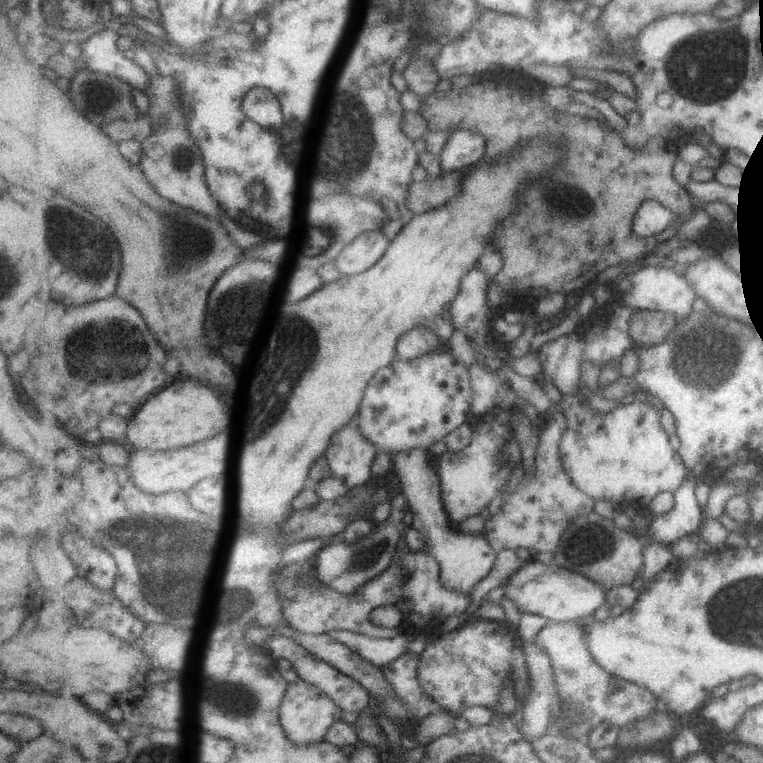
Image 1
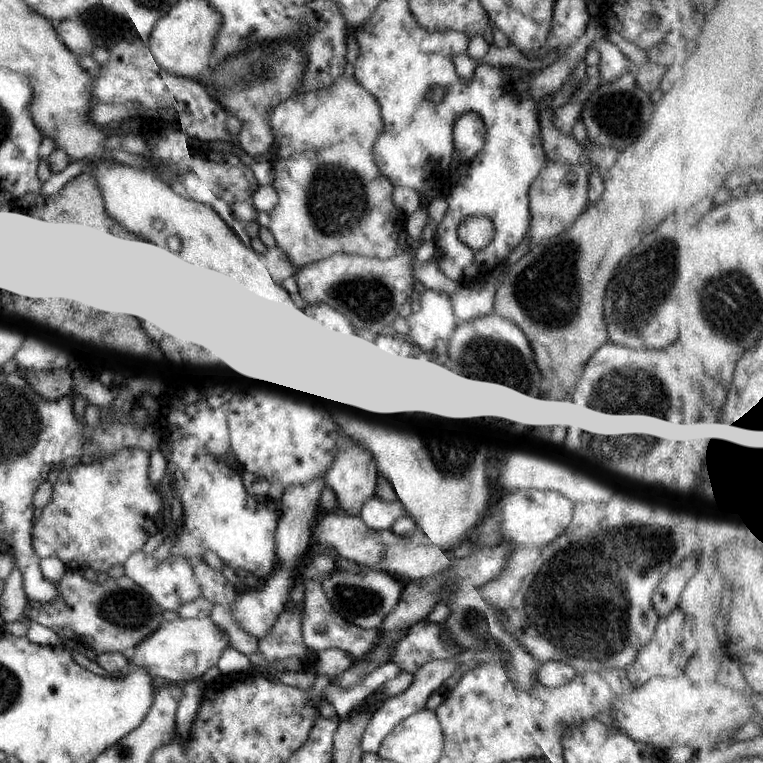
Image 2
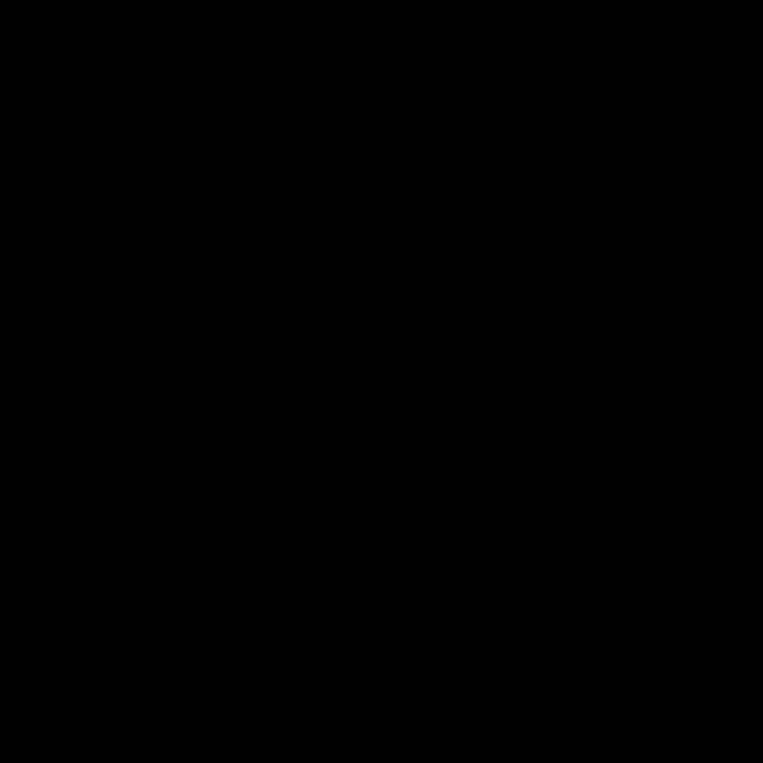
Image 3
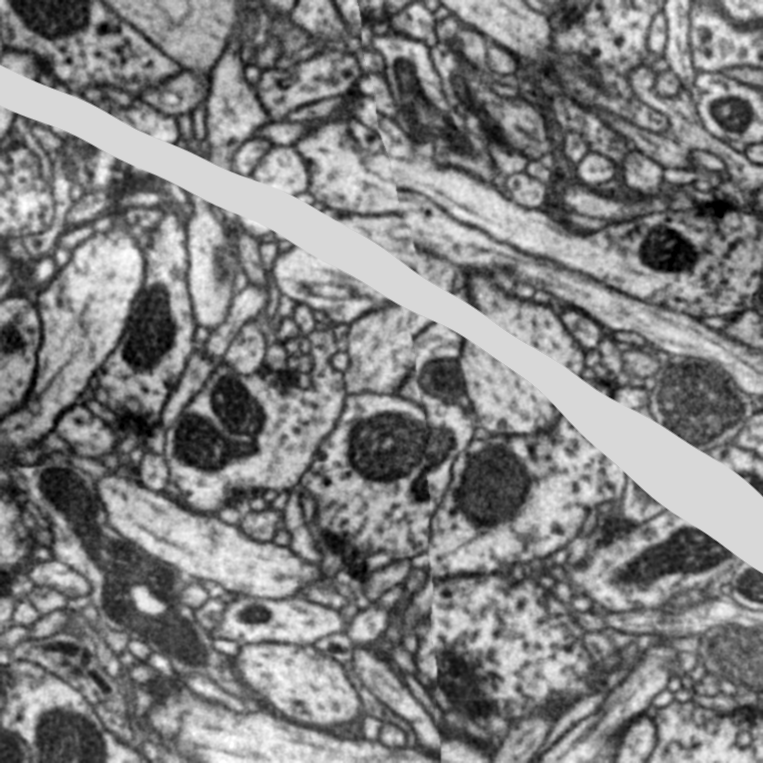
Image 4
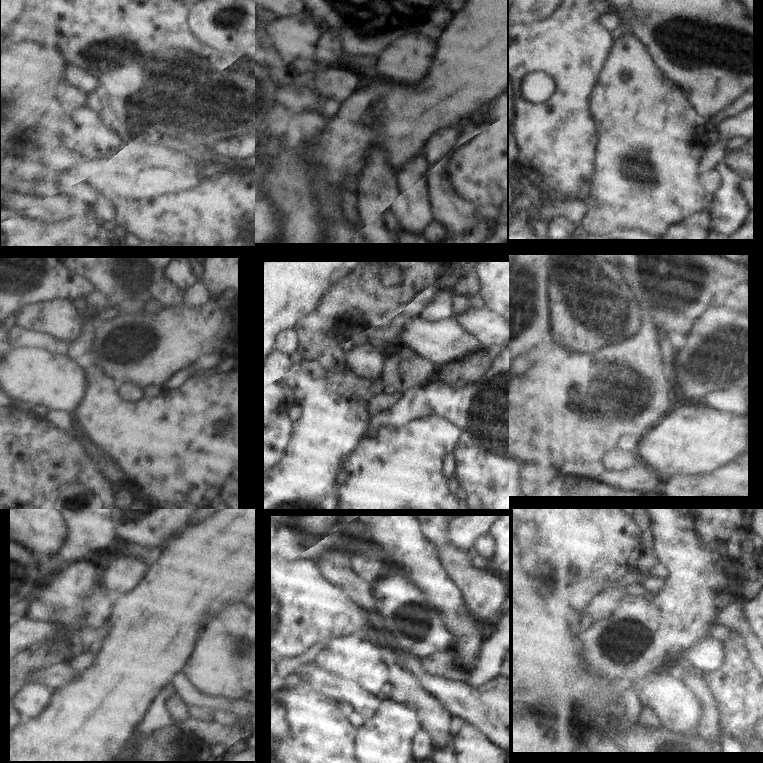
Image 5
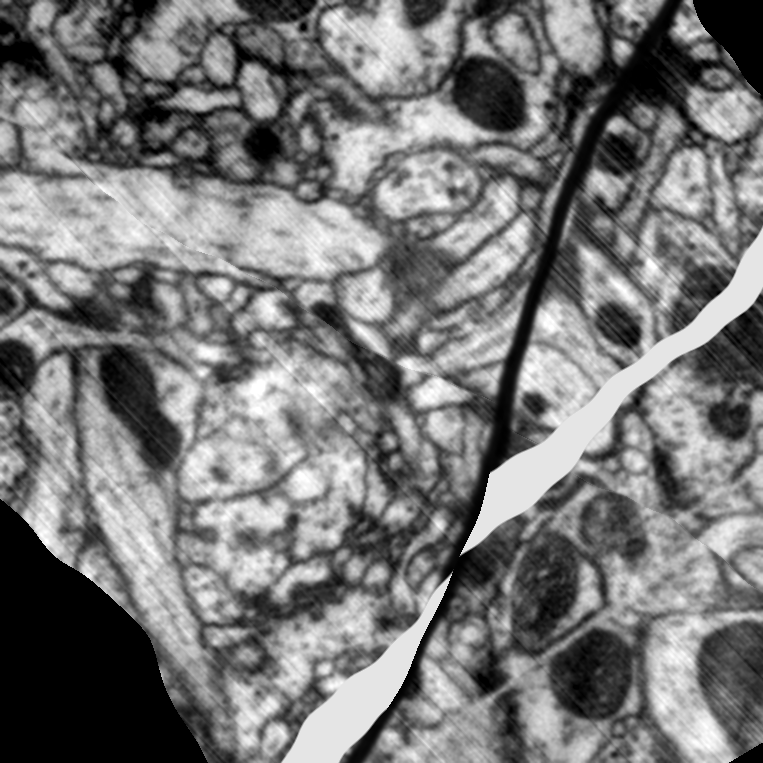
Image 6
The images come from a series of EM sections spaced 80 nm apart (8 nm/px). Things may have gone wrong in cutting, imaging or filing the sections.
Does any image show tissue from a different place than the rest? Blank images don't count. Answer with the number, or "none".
4

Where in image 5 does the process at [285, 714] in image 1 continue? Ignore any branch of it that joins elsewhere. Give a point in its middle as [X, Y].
[386, 742]

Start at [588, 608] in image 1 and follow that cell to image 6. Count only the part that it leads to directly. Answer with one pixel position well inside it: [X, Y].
[576, 34]

